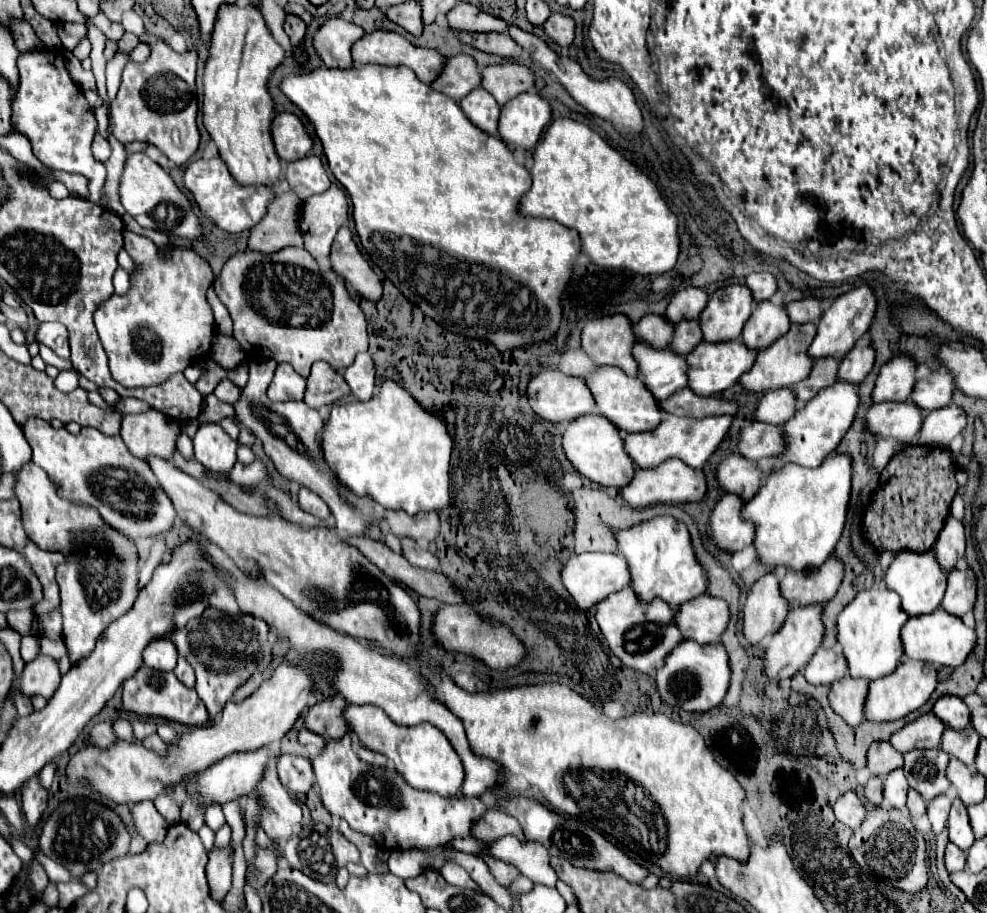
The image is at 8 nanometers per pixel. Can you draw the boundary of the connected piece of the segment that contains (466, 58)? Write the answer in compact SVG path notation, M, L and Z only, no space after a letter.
M456 54L446 60L442 74L432 82L432 88L460 102L468 92L480 86L482 74L470 54Z

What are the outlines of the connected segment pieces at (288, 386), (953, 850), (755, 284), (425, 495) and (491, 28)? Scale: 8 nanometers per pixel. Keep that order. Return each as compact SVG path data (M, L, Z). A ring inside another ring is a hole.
M280 362L276 366L274 378L268 386L268 398L274 402L284 400L302 400L306 388L306 380L294 372L294 368L286 362Z
M952 842L948 844L946 848L946 868L948 872L954 872L954 870L964 870L966 868L966 852L964 850L958 850L958 846L954 846Z
M756 272L746 278L746 286L752 290L754 300L766 300L776 292L778 282L770 272Z
M396 380L382 382L368 402L352 400L346 404L334 404L322 428L324 458L336 472L338 480L360 496L370 494L374 502L392 510L402 508L408 514L416 514L420 510L440 510L448 506L452 446L452 436L444 416L426 410Z
M458 2L454 6L454 10L448 12L448 26L452 30L468 30L468 32L504 32L508 28L508 24L498 18L492 16L480 8L476 8L474 4L468 2Z

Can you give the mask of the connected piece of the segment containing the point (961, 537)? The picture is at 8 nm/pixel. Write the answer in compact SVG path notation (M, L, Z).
M948 518L936 544L934 544L934 552L938 562L946 568L952 570L956 566L956 562L960 558L964 558L966 554L966 532L964 532L964 524L962 520L956 518Z

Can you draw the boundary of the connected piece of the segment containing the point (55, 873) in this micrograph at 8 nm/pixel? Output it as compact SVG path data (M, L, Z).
M36 846L34 848L34 858L36 860L40 860L40 864L46 868L46 874L48 874L48 878L52 880L52 882L70 882L72 878L70 878L70 872L62 866L62 864L58 864L58 862L54 862L52 858L46 858L46 854L42 854L42 848L40 846Z

